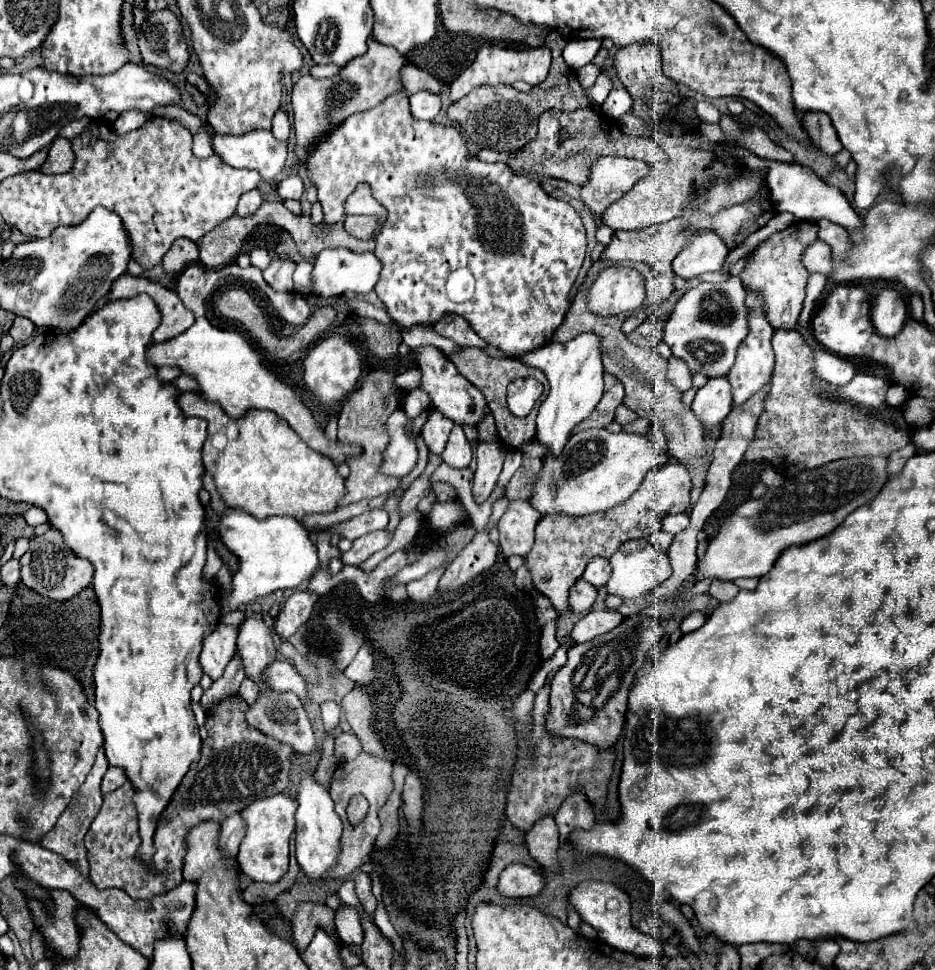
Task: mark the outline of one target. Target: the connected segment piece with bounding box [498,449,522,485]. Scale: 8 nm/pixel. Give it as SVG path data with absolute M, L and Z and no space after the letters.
M508 449L506 459L504 459L504 467L502 467L502 473L500 473L500 479L498 479L498 485L506 485L520 465L522 465L522 453L518 449Z

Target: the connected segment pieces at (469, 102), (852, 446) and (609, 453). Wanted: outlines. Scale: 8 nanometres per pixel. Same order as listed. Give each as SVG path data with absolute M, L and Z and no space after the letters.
M550 31L550 35L546 37L546 45L552 51L550 75L544 83L532 87L532 93L520 93L514 87L506 87L506 85L476 87L466 97L462 97L460 101L454 101L448 107L448 119L458 123L462 127L462 131L466 133L466 137L484 149L514 151L514 149L524 147L528 141L532 141L536 137L538 117L546 109L576 111L576 109L594 107L594 103L586 97L582 85L578 83L576 73L562 59L562 49L566 45L566 39L560 37L560 33Z
M776 329L772 337L772 347L776 353L776 367L772 373L772 389L764 403L764 411L758 419L756 437L748 445L744 453L744 461L766 459L770 461L776 471L784 477L792 477L806 469L822 467L824 463L844 459L844 457L866 457L866 455L890 455L896 449L902 449L910 443L910 435L900 429L888 429L888 425L868 415L870 411L860 409L858 405L848 405L848 401L832 401L820 393L820 377L814 375L814 353L812 347L804 341L804 337L796 329Z
M588 429L570 437L558 459L544 459L544 467L530 493L530 503L540 515L566 513L588 515L608 511L624 503L644 481L646 473L668 461L668 453L660 451L648 435L610 433L606 429Z

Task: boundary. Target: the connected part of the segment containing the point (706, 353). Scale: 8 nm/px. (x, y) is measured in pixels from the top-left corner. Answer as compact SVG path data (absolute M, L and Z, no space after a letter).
M732 275L724 283L698 283L688 289L676 303L672 315L666 321L664 341L672 349L672 355L686 361L692 373L704 373L706 377L722 377L734 365L736 349L748 335L744 289L738 275Z

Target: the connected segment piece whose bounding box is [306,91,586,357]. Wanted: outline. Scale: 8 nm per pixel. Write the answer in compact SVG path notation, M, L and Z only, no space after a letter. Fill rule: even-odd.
M392 93L388 99L380 101L378 107L370 109L370 111L364 111L364 113L354 113L350 115L348 119L344 119L334 131L330 131L328 135L324 135L320 141L316 141L316 145L312 145L312 149L308 151L308 161L306 161L306 171L308 171L308 179L310 183L318 189L318 203L322 205L322 211L324 211L324 223L328 225L334 225L336 222L345 218L346 212L344 209L344 203L346 199L354 193L356 185L366 181L370 187L372 187L372 193L374 197L386 207L388 211L388 217L384 221L384 225L380 227L380 231L374 235L374 241L376 241L376 249L374 249L374 255L378 257L378 261L382 263L382 271L380 271L380 279L374 287L376 295L380 297L380 301L384 303L386 307L386 313L388 317L400 327L400 329L410 329L412 325L434 325L436 321L440 321L442 317L446 315L460 315L464 317L470 327L484 339L488 341L490 345L502 349L508 357L516 357L516 355L522 355L534 347L540 347L540 345L546 345L550 343L556 327L562 323L568 307L570 307L570 293L572 293L572 287L576 283L576 275L584 263L584 253L586 253L586 233L584 233L584 225L582 225L582 219L580 215L566 203L566 201L560 201L560 199L554 199L550 195L546 195L542 191L542 187L532 181L530 177L526 175L518 175L514 173L506 163L496 163L496 165L490 165L490 163L482 163L478 161L476 155L472 155L468 149L466 149L466 139L464 135L458 131L458 127L454 125L440 125L440 123L434 123L434 121L420 121L420 119L414 119L412 113L410 113L410 103L408 103L408 95L406 93ZM458 267L468 267L472 273L474 273L474 279L476 279L476 293L472 299L464 301L464 303L454 303L448 295L446 295L446 279L448 275L458 269Z

